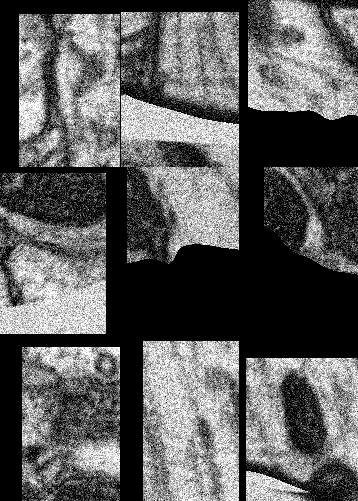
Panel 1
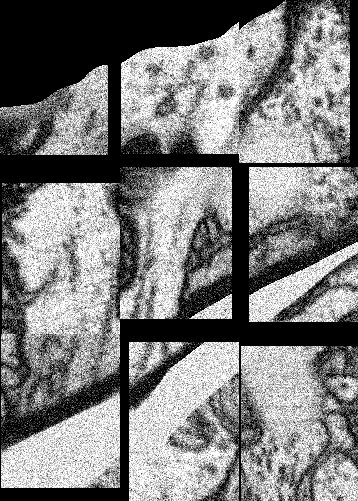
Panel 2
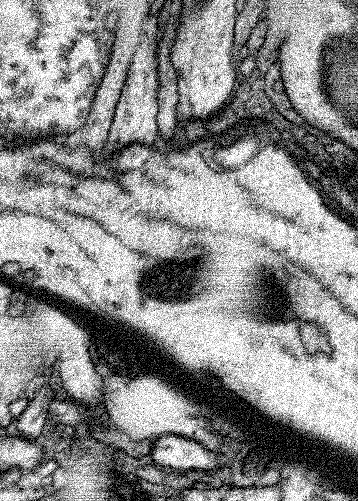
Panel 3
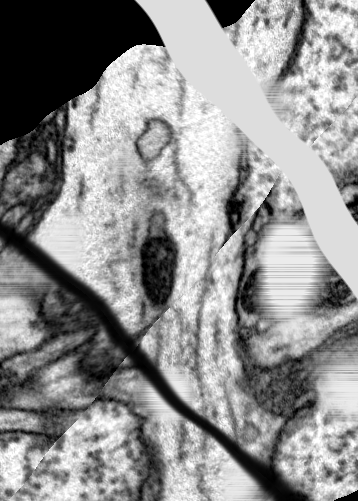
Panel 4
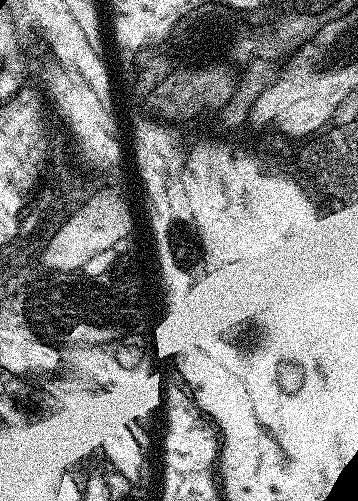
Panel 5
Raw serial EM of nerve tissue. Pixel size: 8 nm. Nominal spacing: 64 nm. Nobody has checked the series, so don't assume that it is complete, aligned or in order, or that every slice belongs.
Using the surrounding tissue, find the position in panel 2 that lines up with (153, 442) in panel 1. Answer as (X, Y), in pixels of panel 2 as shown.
(89, 376)

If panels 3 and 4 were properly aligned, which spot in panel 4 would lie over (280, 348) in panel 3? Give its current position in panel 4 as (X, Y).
(180, 163)

